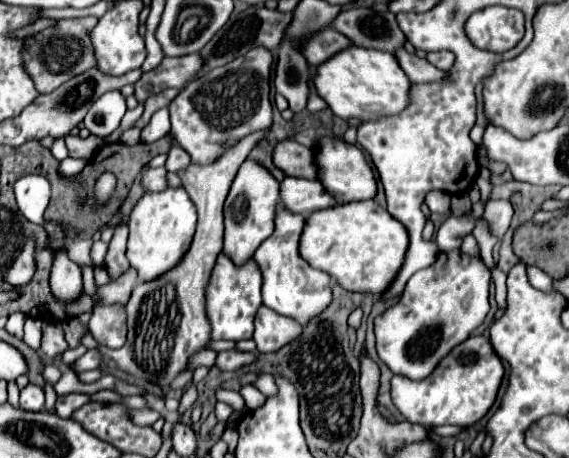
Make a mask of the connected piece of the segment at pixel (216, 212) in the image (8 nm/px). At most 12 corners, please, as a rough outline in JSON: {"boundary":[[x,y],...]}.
{"boundary":[[267,131],[179,173],[197,231],[175,269],[135,285],[107,357],[169,391],[209,347],[205,287],[223,201]]}

